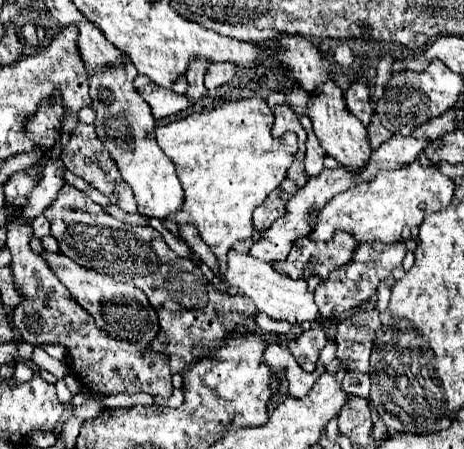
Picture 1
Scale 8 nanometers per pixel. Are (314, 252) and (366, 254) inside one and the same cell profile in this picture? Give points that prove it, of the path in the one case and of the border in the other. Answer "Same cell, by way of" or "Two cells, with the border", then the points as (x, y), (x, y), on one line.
Two cells, with the border (324, 279), (329, 276), (331, 271), (347, 266), (347, 263), (353, 260), (354, 252), (359, 248), (360, 244)

